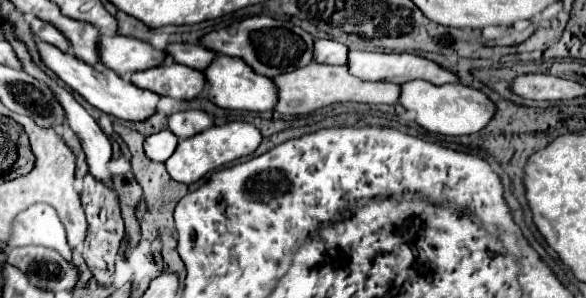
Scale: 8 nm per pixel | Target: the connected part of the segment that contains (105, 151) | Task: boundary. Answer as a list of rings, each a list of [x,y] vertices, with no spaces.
[[[55,87],[55,93],[57,93],[57,97],[61,97],[61,105],[65,105],[65,111],[69,117],[67,123],[71,125],[71,129],[77,133],[77,137],[81,141],[81,147],[87,157],[89,173],[99,183],[113,187],[113,175],[107,167],[109,161],[113,159],[113,149],[109,143],[109,137],[99,129],[99,125],[93,121],[93,117],[71,97],[69,91]]]

